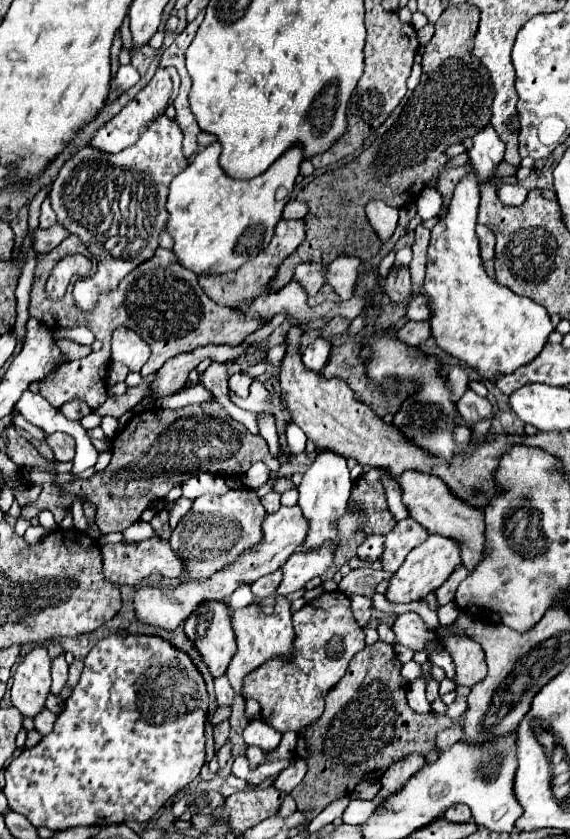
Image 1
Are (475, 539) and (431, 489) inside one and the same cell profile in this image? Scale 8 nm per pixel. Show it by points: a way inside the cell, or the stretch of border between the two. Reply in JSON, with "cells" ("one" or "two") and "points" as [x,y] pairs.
{"cells":"one","points":[[431,491]]}

